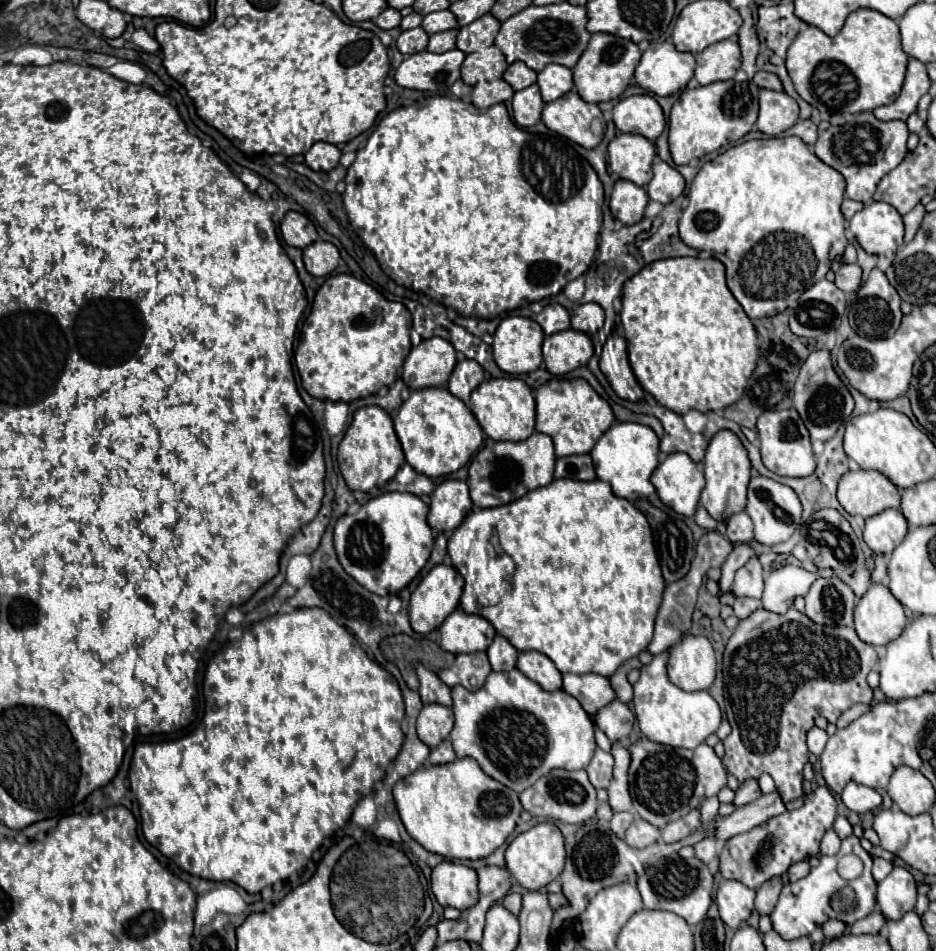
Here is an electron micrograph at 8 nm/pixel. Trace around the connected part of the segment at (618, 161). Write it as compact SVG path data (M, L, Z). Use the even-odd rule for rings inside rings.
M620 134L608 144L608 164L620 178L646 186L652 178L656 146L642 134Z

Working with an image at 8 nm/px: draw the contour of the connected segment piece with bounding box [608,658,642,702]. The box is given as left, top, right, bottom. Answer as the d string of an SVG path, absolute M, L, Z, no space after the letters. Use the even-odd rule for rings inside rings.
M632 658L632 660L628 660L628 662L624 662L608 680L610 680L610 686L612 686L612 690L614 690L614 694L616 694L616 698L618 700L622 700L622 702L630 702L632 700L632 684L628 682L628 672L632 670L632 668L640 668L642 664L640 664L640 660L638 658Z

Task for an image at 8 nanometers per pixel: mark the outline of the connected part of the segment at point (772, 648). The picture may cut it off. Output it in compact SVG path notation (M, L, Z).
M760 608L740 620L724 650L724 704L732 732L722 740L726 748L722 762L728 772L740 782L770 774L784 804L798 800L802 796L802 770L810 756L806 732L814 726L816 716L824 716L828 722L836 724L838 716L852 704L870 704L872 690L866 676L876 662L878 654L870 644L858 638L854 628L816 624L796 608L790 608L786 614L774 614Z

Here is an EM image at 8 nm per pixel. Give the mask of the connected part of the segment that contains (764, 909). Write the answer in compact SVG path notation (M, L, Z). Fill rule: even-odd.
M770 878L756 890L756 910L758 914L770 914L778 902L778 894L782 888L782 878Z

